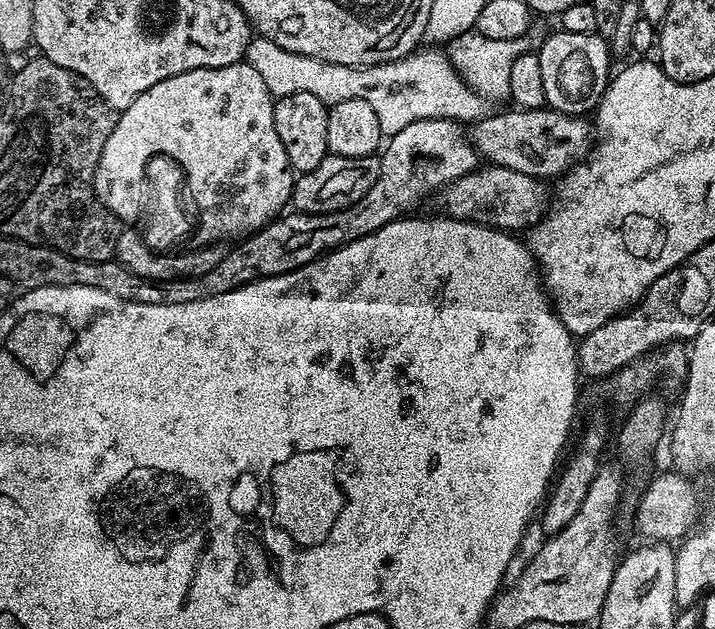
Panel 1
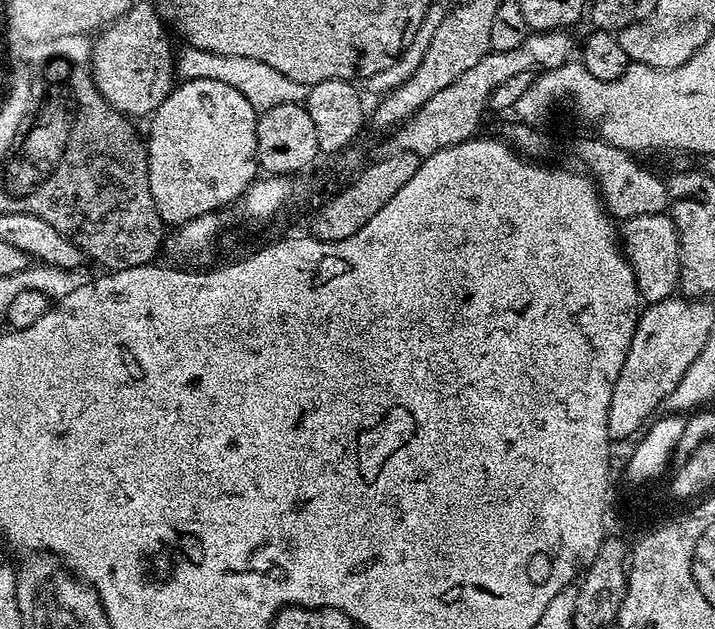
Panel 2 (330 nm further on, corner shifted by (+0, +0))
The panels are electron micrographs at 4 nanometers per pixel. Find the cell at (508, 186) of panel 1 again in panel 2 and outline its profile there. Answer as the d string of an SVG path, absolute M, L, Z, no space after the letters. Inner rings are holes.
M638 214L638 218L623 221L618 228L618 243L625 260L632 267L640 299L645 305L667 300L680 283L680 243L671 215Z

